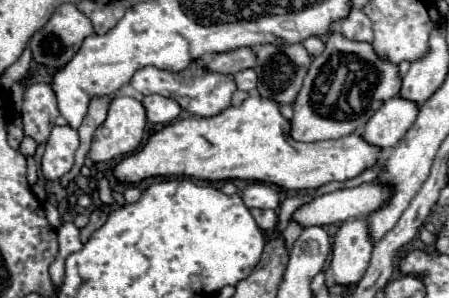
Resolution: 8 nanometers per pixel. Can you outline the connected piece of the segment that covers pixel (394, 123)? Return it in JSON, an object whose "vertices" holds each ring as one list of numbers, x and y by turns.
{"vertices":[[390,98,390,102,384,102,382,108,366,122,362,138,378,148,392,148,396,146,408,128,414,124,418,116,418,106,404,98]]}

